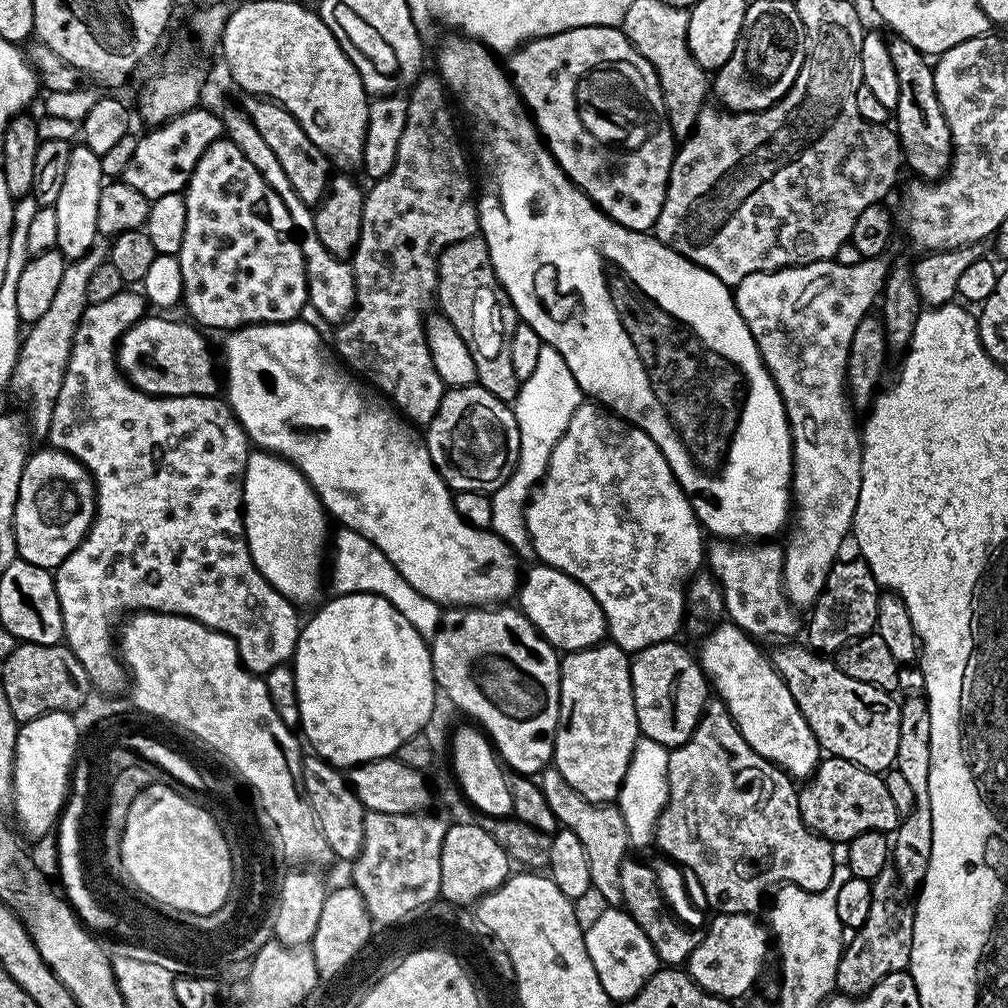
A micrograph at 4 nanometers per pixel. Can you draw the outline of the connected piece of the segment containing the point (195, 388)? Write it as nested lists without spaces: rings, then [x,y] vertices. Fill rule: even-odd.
[[[149,315],[130,330],[118,345],[120,371],[136,388],[152,396],[216,396],[222,380],[216,377],[216,360],[208,349],[208,340],[195,323],[162,320]]]

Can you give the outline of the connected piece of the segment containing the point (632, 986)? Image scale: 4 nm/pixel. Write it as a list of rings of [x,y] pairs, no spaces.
[[[608,906],[602,912],[600,919],[585,931],[584,941],[599,981],[602,982],[602,988],[614,1002],[623,1002],[638,994],[638,990],[645,985],[646,981],[659,971],[657,952],[649,938],[634,922],[632,916],[621,907]]]

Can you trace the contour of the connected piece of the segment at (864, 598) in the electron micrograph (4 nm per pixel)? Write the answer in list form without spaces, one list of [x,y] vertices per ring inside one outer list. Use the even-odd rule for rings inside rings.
[[[859,554],[841,555],[833,562],[820,597],[811,605],[812,617],[806,620],[807,647],[821,654],[836,654],[853,640],[869,635],[876,627],[881,595],[882,589],[864,557]]]

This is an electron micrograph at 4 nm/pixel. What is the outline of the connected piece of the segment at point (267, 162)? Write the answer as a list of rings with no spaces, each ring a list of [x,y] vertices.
[[[216,96],[209,98],[207,107],[217,113],[220,121],[224,123],[227,139],[235,142],[238,148],[246,154],[246,158],[250,158],[250,162],[254,162],[254,166],[262,174],[265,182],[282,198],[286,210],[290,210],[290,218],[295,231],[300,234],[307,232],[305,236],[299,237],[299,242],[300,249],[304,254],[304,265],[308,278],[308,304],[314,310],[318,310],[318,314],[322,314],[322,318],[326,318],[326,322],[330,322],[333,326],[345,323],[356,306],[356,279],[352,273],[351,263],[347,259],[330,254],[330,250],[326,250],[326,246],[322,246],[322,241],[318,238],[314,228],[313,209],[306,202],[302,202],[302,198],[298,198],[298,194],[294,194],[294,186],[290,186],[290,178],[286,178],[286,170],[282,170],[282,165],[279,164],[274,150],[270,150],[266,138],[262,138],[262,134],[258,134],[258,126],[254,126],[247,111],[243,107],[224,108],[223,102]]]

